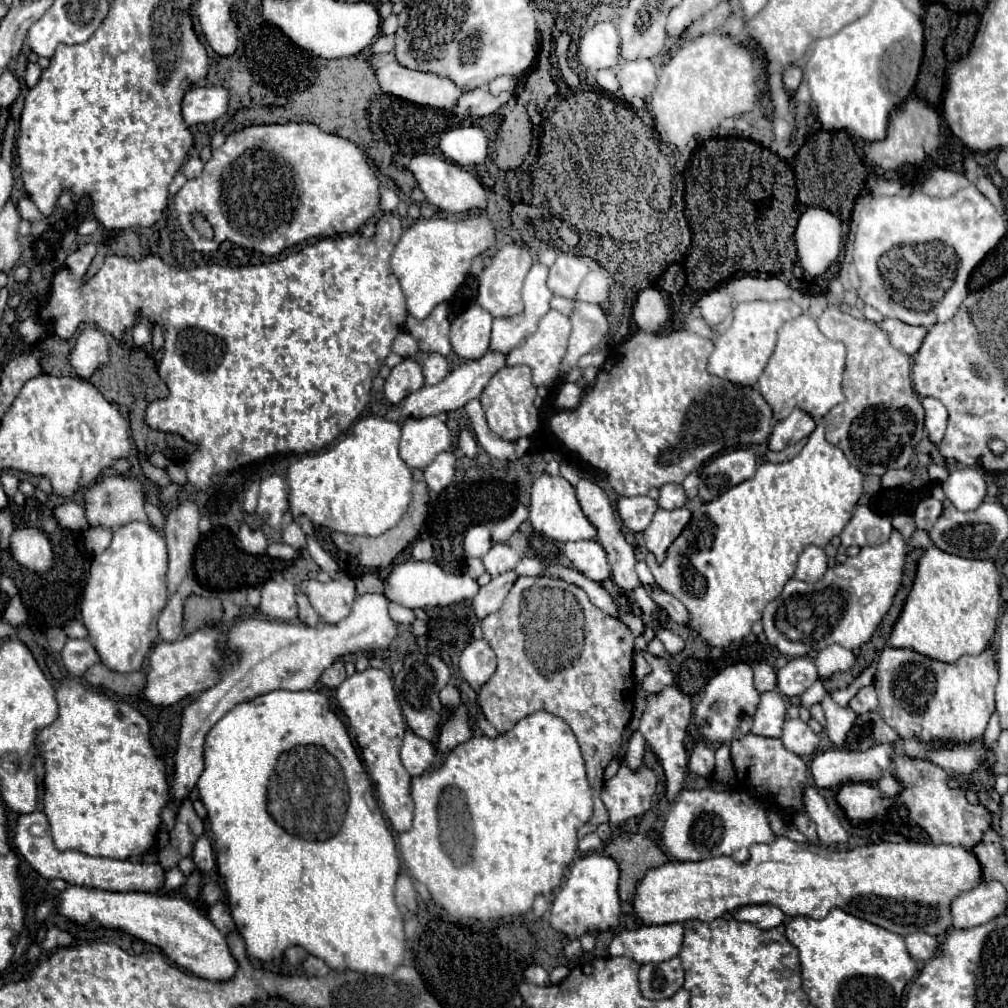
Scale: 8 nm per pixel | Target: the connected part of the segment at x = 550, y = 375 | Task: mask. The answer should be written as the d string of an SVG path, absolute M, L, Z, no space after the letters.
M549 311L547 315L541 317L539 329L523 345L515 347L515 351L511 351L507 355L507 365L527 365L533 371L533 385L535 387L551 387L559 377L559 365L561 365L561 359L567 351L569 333L571 333L569 317L561 315L559 311Z

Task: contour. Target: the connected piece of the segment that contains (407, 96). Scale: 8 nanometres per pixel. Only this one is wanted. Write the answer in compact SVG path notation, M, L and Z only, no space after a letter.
M397 61L379 65L375 69L375 77L385 93L417 105L429 105L431 109L449 109L461 95L461 89L455 87L449 79L411 71Z

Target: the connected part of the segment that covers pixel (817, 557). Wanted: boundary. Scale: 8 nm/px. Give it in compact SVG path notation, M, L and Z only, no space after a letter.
M807 545L797 561L797 569L795 569L795 579L805 581L805 583L817 583L819 579L823 579L827 571L827 555L821 547L817 545Z

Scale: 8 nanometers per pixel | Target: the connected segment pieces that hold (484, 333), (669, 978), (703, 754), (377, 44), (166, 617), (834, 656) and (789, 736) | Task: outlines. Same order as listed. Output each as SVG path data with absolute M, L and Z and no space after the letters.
M471 305L465 313L451 323L451 347L467 361L475 361L485 355L493 317L477 305Z
M677 957L663 963L643 965L639 971L639 987L647 999L669 999L683 987L683 969Z
M697 745L689 759L689 771L697 777L707 779L713 773L713 769L715 769L715 749Z
M389 35L389 37L377 37L373 43L371 43L371 53L373 55L377 55L377 53L387 53L387 51L391 51L393 49L393 35Z
M179 593L171 595L165 609L161 611L157 629L159 637L163 641L177 641L181 635L181 623L183 623L183 597Z
M841 645L825 647L815 657L815 665L817 665L821 677L831 677L835 671L847 671L853 667L853 663L855 663L853 651L841 647Z
M787 719L783 725L781 741L785 749L789 749L795 755L813 755L817 749L819 737L801 719Z

